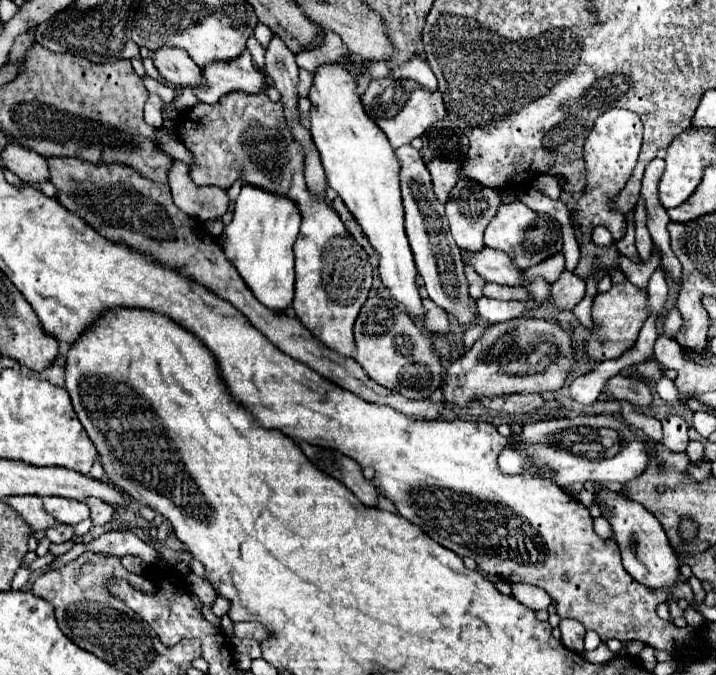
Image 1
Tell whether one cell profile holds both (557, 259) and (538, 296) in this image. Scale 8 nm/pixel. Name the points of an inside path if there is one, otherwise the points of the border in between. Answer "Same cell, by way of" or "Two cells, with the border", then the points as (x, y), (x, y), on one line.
Two cells, with the border (528, 283), (530, 281), (534, 281), (535, 278), (544, 278), (547, 282), (549, 282), (550, 285)

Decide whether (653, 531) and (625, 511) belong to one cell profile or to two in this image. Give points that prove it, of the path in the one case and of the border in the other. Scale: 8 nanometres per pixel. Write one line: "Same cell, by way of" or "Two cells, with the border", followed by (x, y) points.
Same cell, by way of (638, 514)

